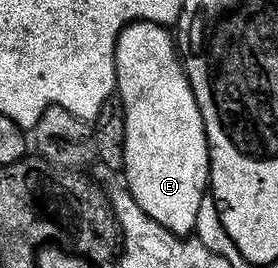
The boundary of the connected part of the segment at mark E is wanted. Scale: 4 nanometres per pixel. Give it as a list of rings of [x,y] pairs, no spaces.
[[[134,20],[133,23],[127,24],[121,29],[121,33],[116,38],[115,47],[111,52],[111,60],[117,63],[117,92],[121,95],[121,97],[119,97],[119,103],[125,110],[124,187],[135,198],[137,205],[139,205],[148,216],[155,218],[155,222],[159,222],[159,226],[171,230],[176,236],[188,237],[196,226],[199,202],[207,195],[207,189],[209,187],[209,143],[205,137],[205,127],[203,126],[203,118],[199,114],[197,99],[191,90],[189,80],[185,77],[185,70],[179,59],[174,33],[164,24],[156,24],[150,20]]]

